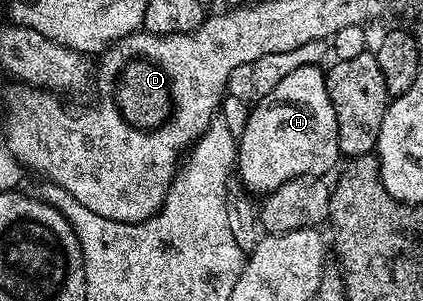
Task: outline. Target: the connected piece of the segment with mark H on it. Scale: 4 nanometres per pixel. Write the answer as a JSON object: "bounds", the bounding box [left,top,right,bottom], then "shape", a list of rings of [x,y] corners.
{"bounds":[237,64,341,194],"shape":[[[319,64],[297,66],[278,86],[273,86],[254,105],[255,109],[243,124],[243,133],[237,136],[237,176],[244,188],[251,194],[270,194],[279,191],[283,184],[298,176],[326,177],[326,172],[341,160],[337,142],[337,114],[333,114],[333,102],[329,102],[327,77]]]}

